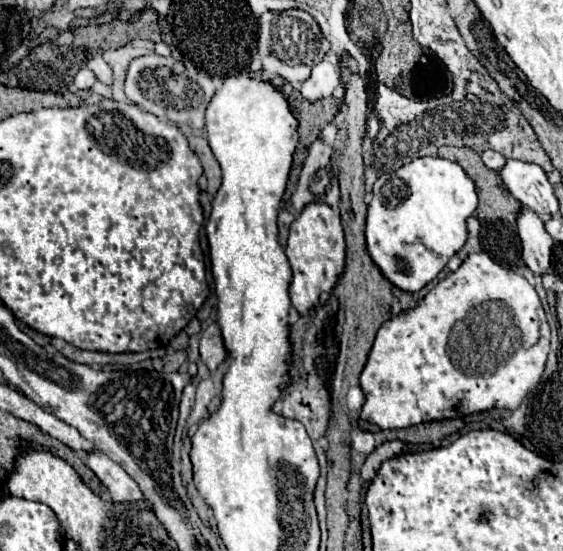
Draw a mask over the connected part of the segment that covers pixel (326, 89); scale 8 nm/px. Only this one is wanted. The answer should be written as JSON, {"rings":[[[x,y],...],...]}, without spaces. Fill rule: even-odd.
{"rings":[[[324,60],[312,68],[312,76],[300,86],[300,92],[308,102],[314,102],[318,98],[332,96],[334,88],[338,86],[338,80],[340,80],[340,66],[336,62]]]}

